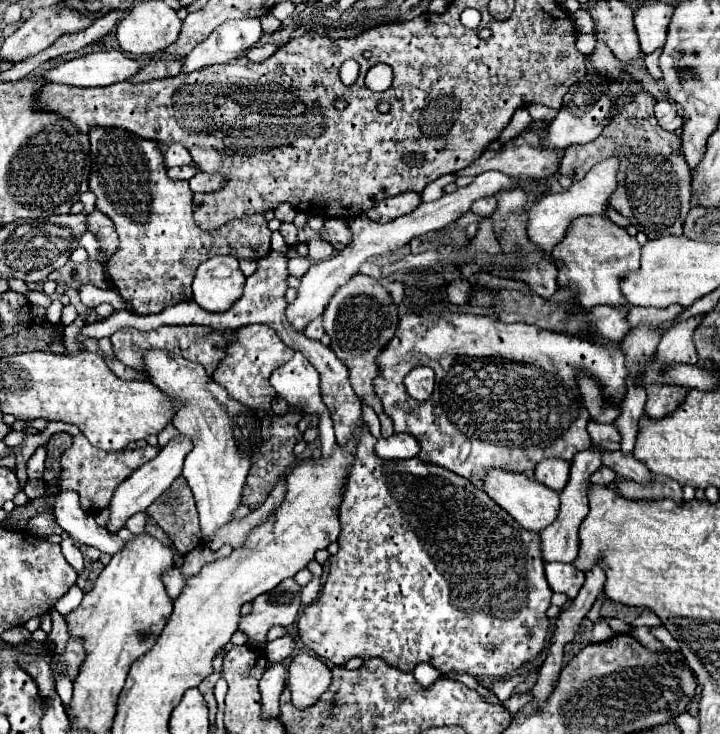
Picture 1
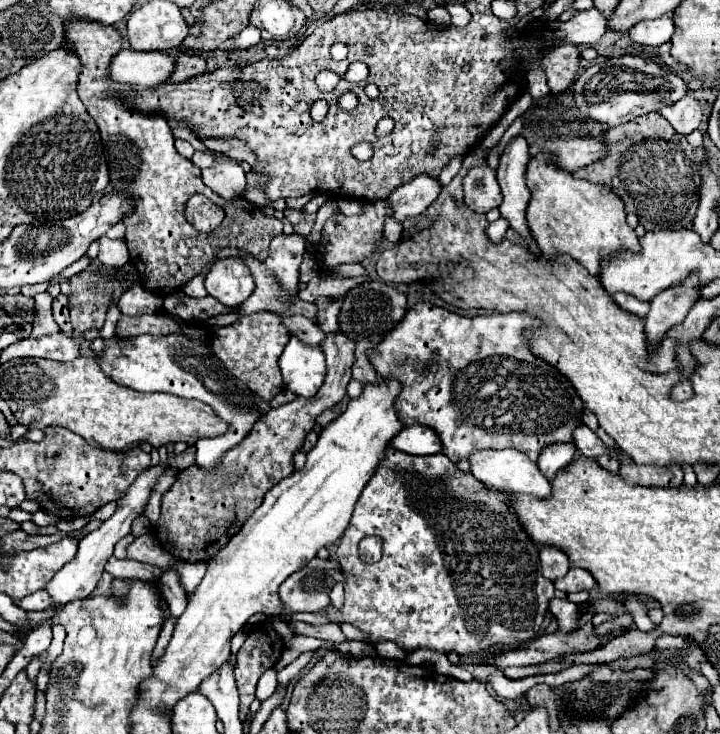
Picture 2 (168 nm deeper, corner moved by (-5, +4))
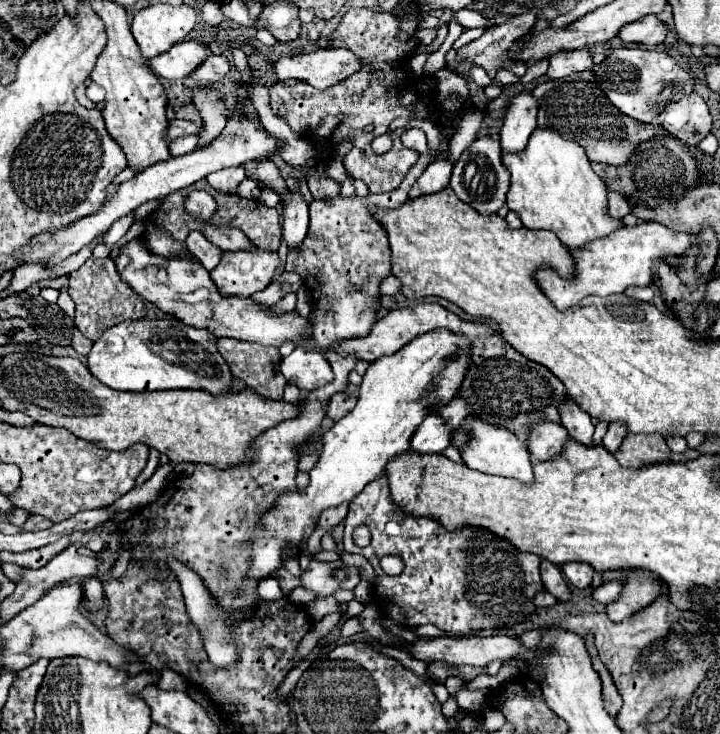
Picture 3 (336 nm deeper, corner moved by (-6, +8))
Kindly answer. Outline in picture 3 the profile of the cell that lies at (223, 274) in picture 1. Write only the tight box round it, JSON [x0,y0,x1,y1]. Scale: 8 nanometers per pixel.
[211,251,279,297]

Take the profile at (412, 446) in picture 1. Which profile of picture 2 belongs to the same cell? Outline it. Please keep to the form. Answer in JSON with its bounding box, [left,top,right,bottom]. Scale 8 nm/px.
[390,425,442,455]

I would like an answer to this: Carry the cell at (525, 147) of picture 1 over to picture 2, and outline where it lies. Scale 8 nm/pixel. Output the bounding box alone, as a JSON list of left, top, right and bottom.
[500,87,608,173]

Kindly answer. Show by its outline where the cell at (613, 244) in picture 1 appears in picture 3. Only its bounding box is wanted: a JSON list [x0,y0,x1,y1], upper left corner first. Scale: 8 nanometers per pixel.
[503,129,625,251]

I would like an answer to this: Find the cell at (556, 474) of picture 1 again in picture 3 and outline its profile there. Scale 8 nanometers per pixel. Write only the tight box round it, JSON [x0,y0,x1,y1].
[527,423,569,461]

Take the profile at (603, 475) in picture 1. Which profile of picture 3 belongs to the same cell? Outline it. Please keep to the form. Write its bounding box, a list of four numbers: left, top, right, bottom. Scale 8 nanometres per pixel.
[601,423,627,453]

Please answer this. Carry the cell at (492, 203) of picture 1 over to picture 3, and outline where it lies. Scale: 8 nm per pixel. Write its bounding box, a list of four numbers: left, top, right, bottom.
[451,133,509,215]

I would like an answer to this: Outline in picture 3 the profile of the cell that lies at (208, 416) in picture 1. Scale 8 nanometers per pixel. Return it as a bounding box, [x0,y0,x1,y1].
[87,319,233,395]

